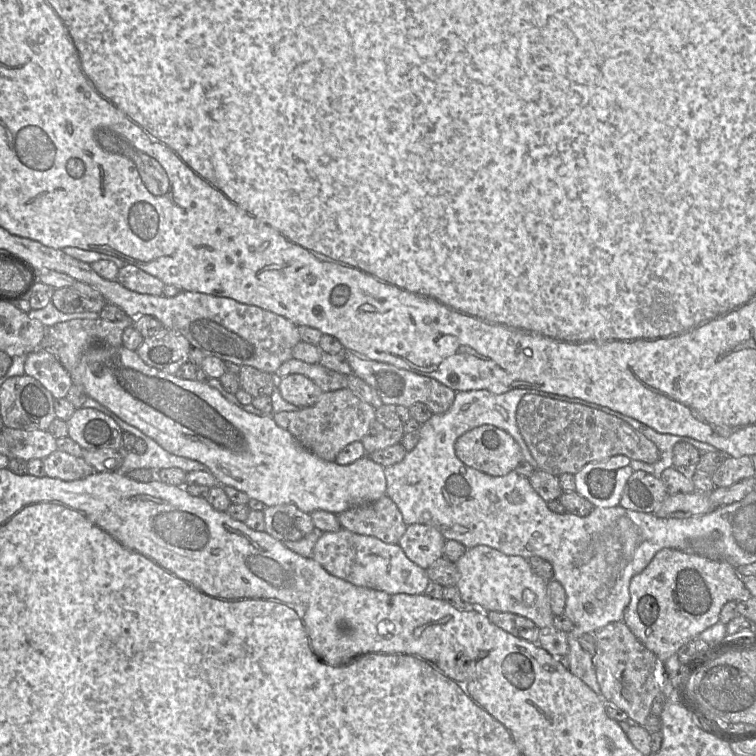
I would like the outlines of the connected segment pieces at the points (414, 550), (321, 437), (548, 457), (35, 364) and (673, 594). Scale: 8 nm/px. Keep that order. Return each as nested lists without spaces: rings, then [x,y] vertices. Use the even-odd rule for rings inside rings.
[[[412,524],[407,526],[398,544],[413,563],[428,569],[443,557],[445,542],[446,539],[435,527]]]
[[[343,388],[323,392],[321,398],[312,406],[296,411],[273,413],[276,424],[287,430],[307,450],[318,458],[334,462],[339,452],[355,441],[361,441],[369,434],[371,422],[375,420],[375,411],[370,404],[355,395],[350,389]]]
[[[546,391],[530,392],[520,401],[517,409],[517,424],[520,433],[538,469],[559,477],[564,473],[575,475],[585,465],[600,462],[616,455],[625,455],[631,460],[654,464],[661,452],[654,442],[633,428],[628,422],[601,410],[601,405],[582,400],[579,404],[561,401],[563,395]]]
[[[37,349],[26,356],[25,375],[37,379],[55,399],[66,398],[73,385],[69,372],[46,349]]]
[[[664,548],[630,582],[630,603],[624,623],[636,638],[662,662],[676,655],[688,642],[720,622],[723,606],[747,595],[737,568],[722,559],[712,559],[692,550]]]

